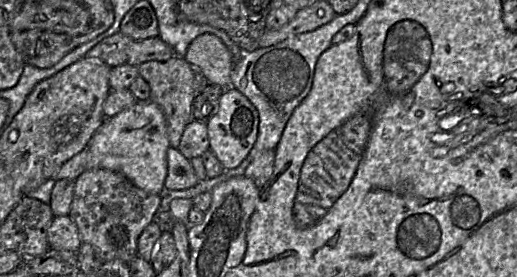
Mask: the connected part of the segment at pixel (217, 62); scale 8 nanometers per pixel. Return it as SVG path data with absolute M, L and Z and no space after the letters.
M204 33L195 38L187 48L186 61L199 69L209 84L222 89L230 87L234 57L220 38L211 33Z

